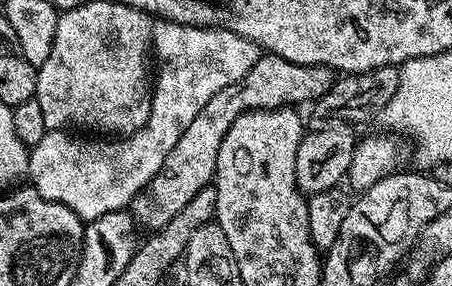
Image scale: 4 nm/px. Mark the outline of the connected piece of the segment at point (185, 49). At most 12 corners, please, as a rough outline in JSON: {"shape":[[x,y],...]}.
{"shape":[[151,25],[149,122],[132,136],[48,130],[27,180],[84,222],[124,211],[259,45]]}

